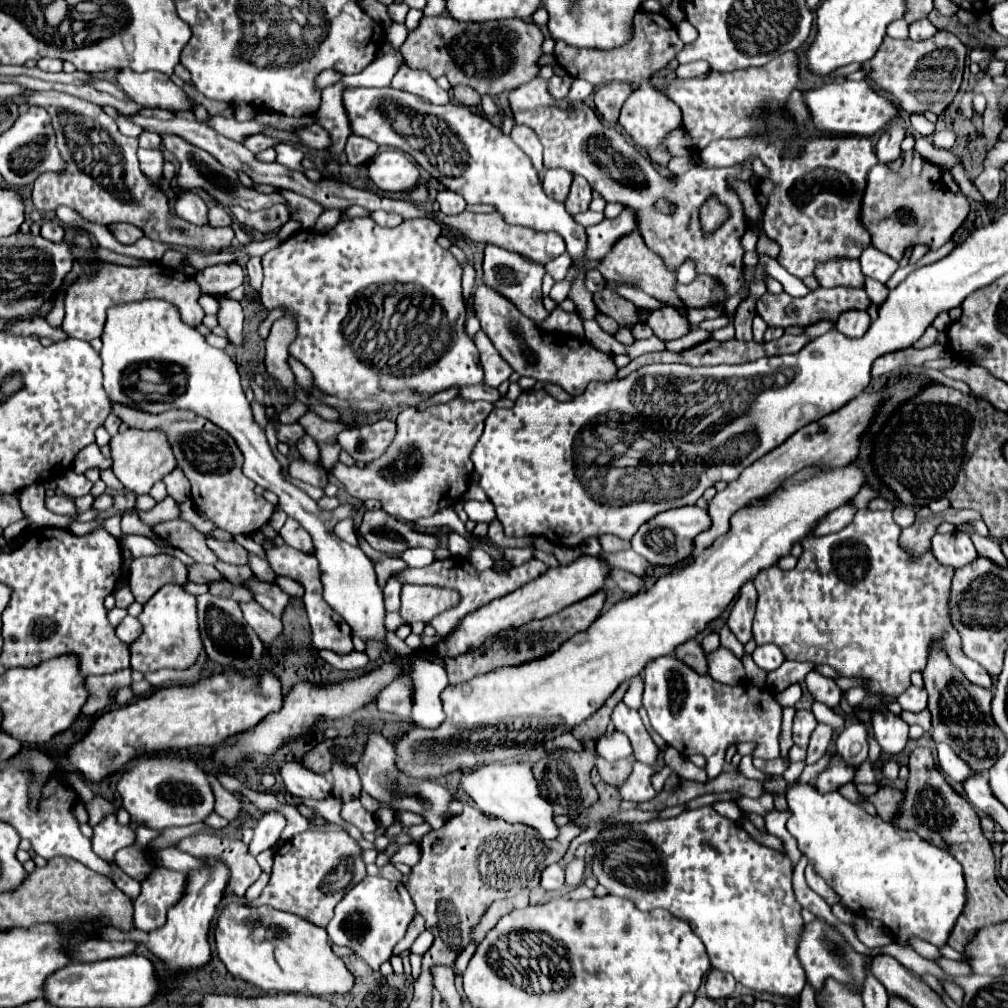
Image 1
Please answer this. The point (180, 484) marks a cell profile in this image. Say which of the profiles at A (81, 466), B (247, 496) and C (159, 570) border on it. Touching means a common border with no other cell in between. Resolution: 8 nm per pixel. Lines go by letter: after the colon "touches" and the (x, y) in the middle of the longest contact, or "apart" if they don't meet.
A: apart
B: touches (187, 481)
C: apart

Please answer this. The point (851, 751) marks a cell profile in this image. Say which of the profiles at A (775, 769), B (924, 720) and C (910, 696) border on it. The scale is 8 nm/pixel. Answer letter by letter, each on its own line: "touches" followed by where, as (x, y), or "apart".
A: apart
B: apart
C: apart

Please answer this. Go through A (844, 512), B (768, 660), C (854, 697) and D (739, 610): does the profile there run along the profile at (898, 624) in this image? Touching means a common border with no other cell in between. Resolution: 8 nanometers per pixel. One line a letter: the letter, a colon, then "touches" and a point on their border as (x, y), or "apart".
A: touches (839, 530)
B: touches (776, 646)
C: touches (866, 697)
D: touches (755, 609)

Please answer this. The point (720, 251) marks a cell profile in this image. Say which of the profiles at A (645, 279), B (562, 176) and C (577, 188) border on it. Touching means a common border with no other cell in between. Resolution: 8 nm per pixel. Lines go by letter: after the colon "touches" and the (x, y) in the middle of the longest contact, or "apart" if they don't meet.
A: touches (654, 252)
B: touches (561, 168)
C: touches (586, 180)

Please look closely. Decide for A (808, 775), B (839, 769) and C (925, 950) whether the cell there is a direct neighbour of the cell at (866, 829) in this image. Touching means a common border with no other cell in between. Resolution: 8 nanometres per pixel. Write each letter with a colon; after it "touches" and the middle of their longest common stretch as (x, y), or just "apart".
A: touches (803, 782)
B: touches (822, 791)
C: touches (923, 939)

